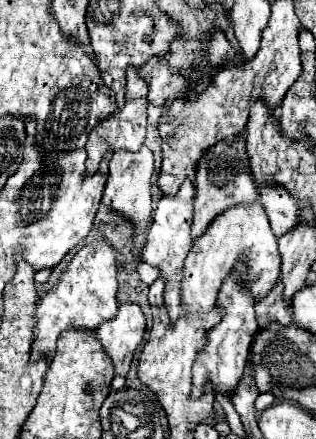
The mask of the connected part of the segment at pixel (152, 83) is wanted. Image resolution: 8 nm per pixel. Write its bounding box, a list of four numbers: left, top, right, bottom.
[139,55,187,105]

